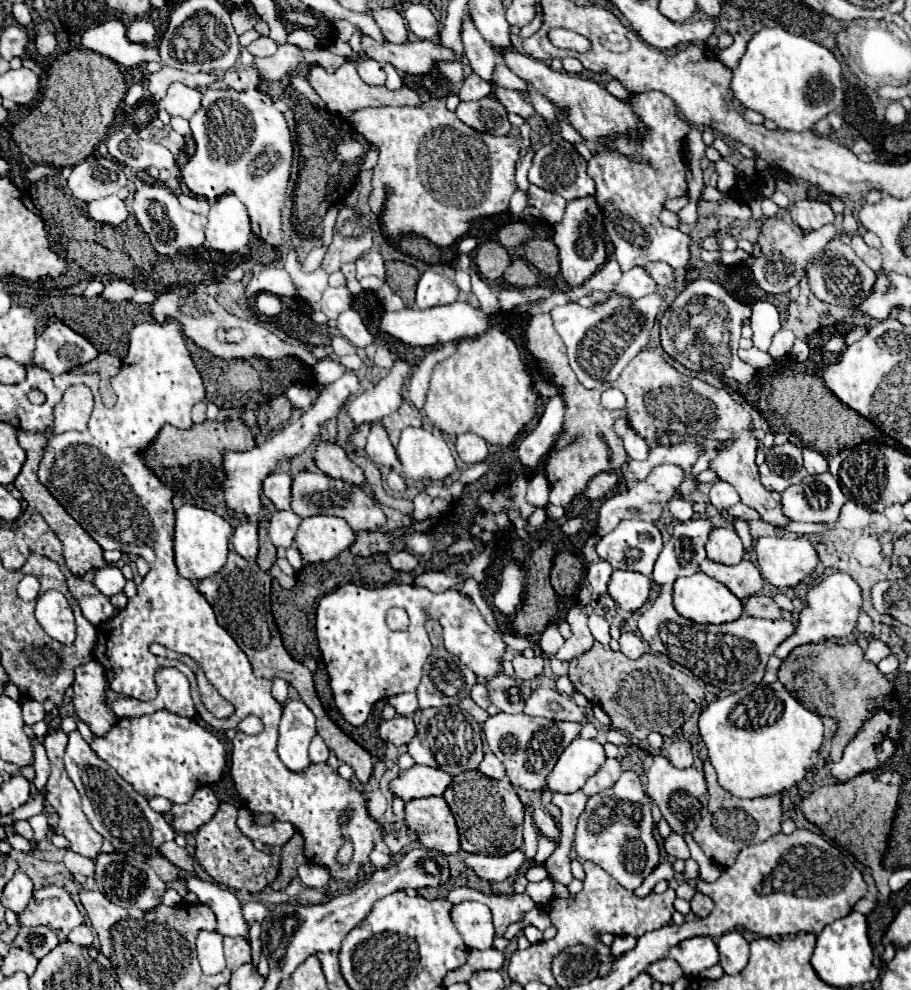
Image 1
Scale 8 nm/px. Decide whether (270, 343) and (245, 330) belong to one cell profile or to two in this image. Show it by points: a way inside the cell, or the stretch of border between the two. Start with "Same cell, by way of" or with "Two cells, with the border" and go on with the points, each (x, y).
Same cell, by way of (268, 348)

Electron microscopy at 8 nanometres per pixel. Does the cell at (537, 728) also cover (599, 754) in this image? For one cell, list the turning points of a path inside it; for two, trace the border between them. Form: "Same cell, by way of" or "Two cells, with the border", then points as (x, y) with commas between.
Two cells, with the border (545, 787), (547, 775), (553, 770), (561, 753), (571, 744), (573, 739), (580, 737)

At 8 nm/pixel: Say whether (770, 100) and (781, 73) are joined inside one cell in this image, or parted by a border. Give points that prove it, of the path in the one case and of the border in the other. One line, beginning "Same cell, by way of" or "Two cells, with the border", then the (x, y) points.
Same cell, by way of (776, 87)

